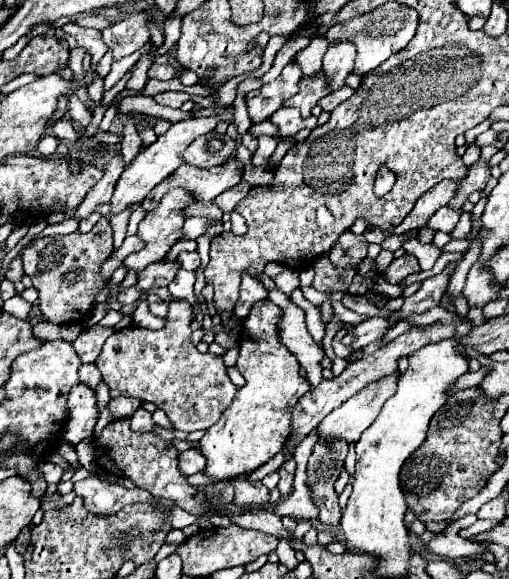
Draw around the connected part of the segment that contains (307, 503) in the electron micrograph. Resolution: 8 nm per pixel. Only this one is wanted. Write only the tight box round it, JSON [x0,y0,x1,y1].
[274,431,318,521]

